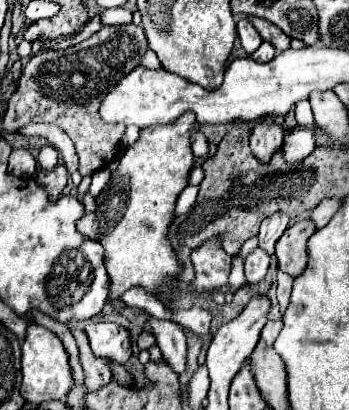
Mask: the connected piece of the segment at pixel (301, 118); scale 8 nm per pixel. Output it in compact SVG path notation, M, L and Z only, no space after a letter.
M302 100L295 105L295 118L298 126L311 125L314 121L311 105L308 100Z

